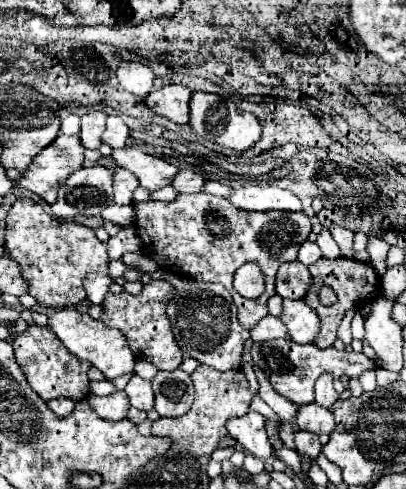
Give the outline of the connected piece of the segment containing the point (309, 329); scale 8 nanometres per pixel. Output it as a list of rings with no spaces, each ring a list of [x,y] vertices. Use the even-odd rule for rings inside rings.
[[[283,301],[283,323],[295,343],[315,343],[319,335],[319,315],[303,301]]]

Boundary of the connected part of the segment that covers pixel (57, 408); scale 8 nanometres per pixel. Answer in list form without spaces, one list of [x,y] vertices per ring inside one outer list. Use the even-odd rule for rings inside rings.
[[[57,397],[57,399],[51,399],[47,405],[51,407],[51,411],[53,411],[57,417],[67,417],[67,415],[75,409],[75,401],[69,399],[69,397]]]

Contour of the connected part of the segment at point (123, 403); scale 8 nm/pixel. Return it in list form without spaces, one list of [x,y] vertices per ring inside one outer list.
[[[115,391],[113,395],[107,395],[107,397],[97,397],[97,395],[89,395],[87,397],[87,403],[95,409],[95,413],[103,419],[123,419],[127,417],[127,411],[131,409],[129,405],[129,399],[125,397],[123,391]]]

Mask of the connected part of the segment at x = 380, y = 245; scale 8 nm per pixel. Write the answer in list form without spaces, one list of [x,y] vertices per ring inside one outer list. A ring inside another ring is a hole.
[[[371,237],[369,239],[369,249],[367,253],[371,255],[371,267],[377,271],[377,275],[385,275],[387,271],[387,251],[389,251],[389,243],[379,239],[379,237]]]

